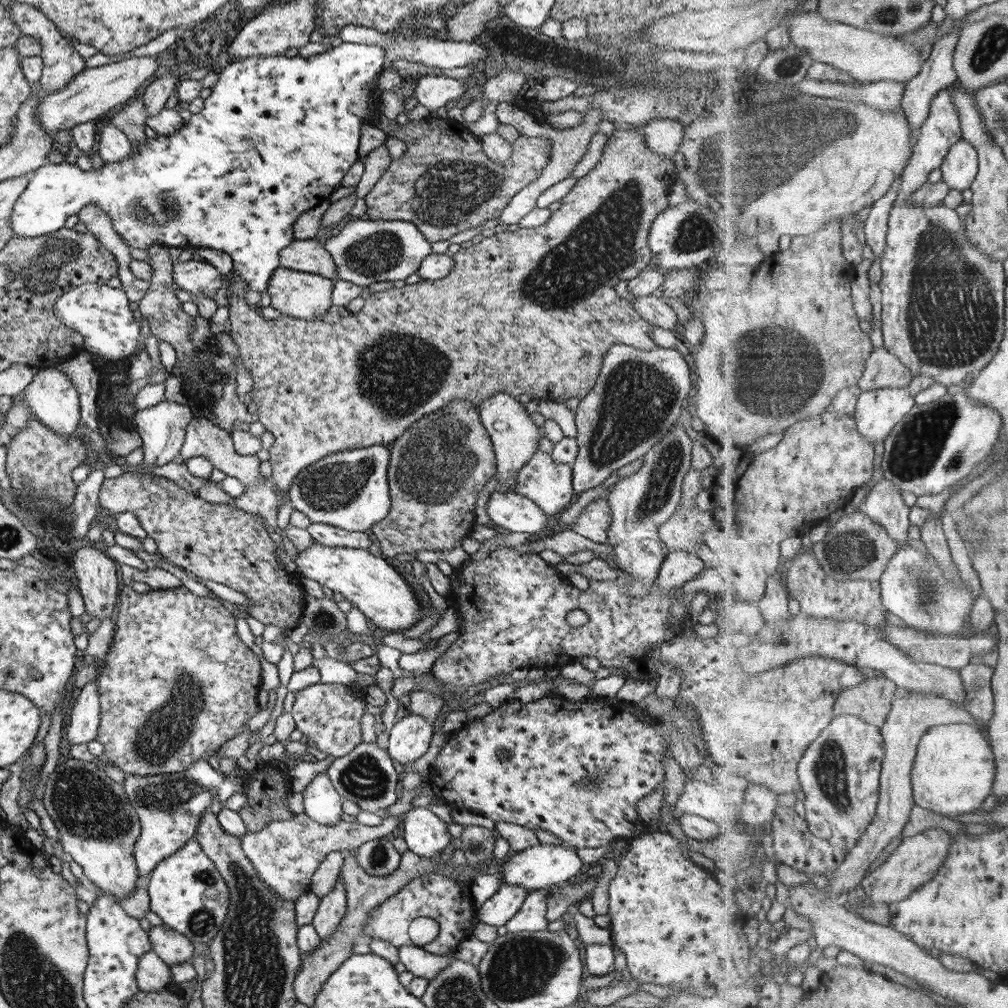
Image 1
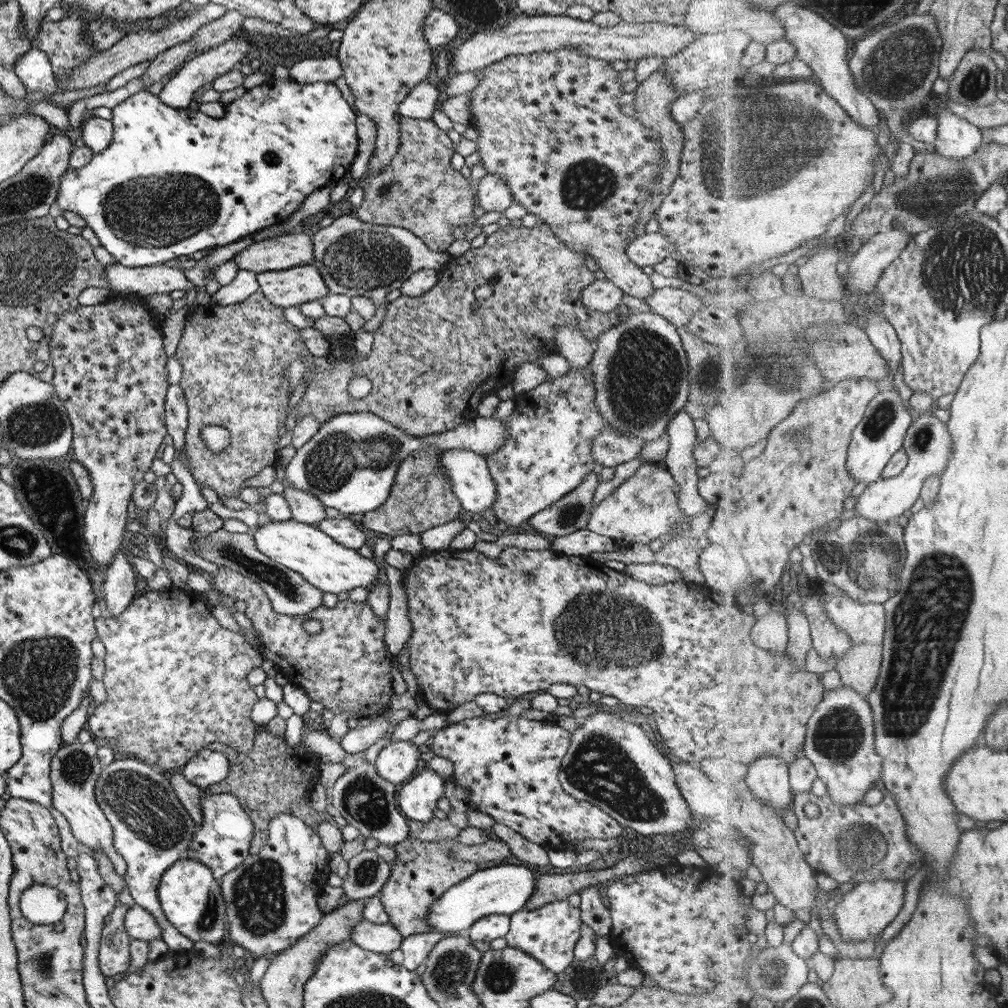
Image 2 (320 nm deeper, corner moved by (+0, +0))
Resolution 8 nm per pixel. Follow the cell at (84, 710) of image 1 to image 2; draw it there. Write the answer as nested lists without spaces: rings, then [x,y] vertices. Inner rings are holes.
[[[122,545],[122,548],[113,554],[113,562],[109,563],[105,570],[103,596],[109,618],[119,616],[137,593],[134,569],[131,563],[127,562],[127,556],[122,551],[124,549],[126,545]]]

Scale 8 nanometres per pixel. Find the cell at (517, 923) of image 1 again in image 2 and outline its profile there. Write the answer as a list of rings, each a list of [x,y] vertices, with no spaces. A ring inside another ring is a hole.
[[[556,900],[536,909],[520,909],[508,917],[508,933],[504,936],[506,946],[522,950],[551,972],[558,973],[567,968],[573,959],[573,946],[579,940],[582,923],[579,908],[569,905],[566,900]]]

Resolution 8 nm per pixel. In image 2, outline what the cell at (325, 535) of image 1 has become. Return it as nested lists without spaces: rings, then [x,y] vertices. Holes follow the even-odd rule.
[[[345,516],[325,518],[316,525],[316,528],[330,536],[335,543],[345,548],[351,548],[353,551],[357,551],[366,543],[365,534]]]

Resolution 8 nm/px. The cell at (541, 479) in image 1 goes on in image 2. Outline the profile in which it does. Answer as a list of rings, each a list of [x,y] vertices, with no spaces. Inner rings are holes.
[[[589,363],[582,369],[569,366],[564,375],[556,378],[546,375],[535,388],[517,392],[514,400],[514,409],[504,422],[506,439],[498,449],[486,456],[486,467],[494,484],[491,512],[498,518],[501,526],[509,530],[515,529],[520,522],[526,521],[577,488],[598,467],[591,452],[591,441],[604,430],[606,423],[594,403],[594,384]]]

